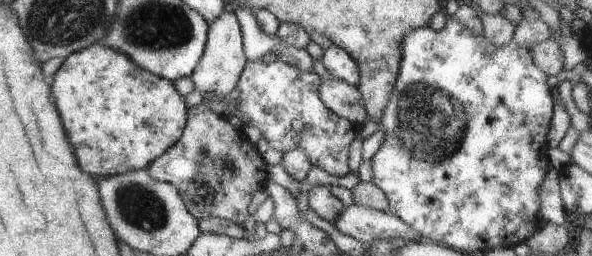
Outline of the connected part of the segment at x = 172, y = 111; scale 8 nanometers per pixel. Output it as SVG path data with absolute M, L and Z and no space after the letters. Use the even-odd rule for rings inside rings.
M100 43L65 59L54 74L52 96L84 172L114 176L144 170L178 142L188 108L173 82L138 68L126 54Z

